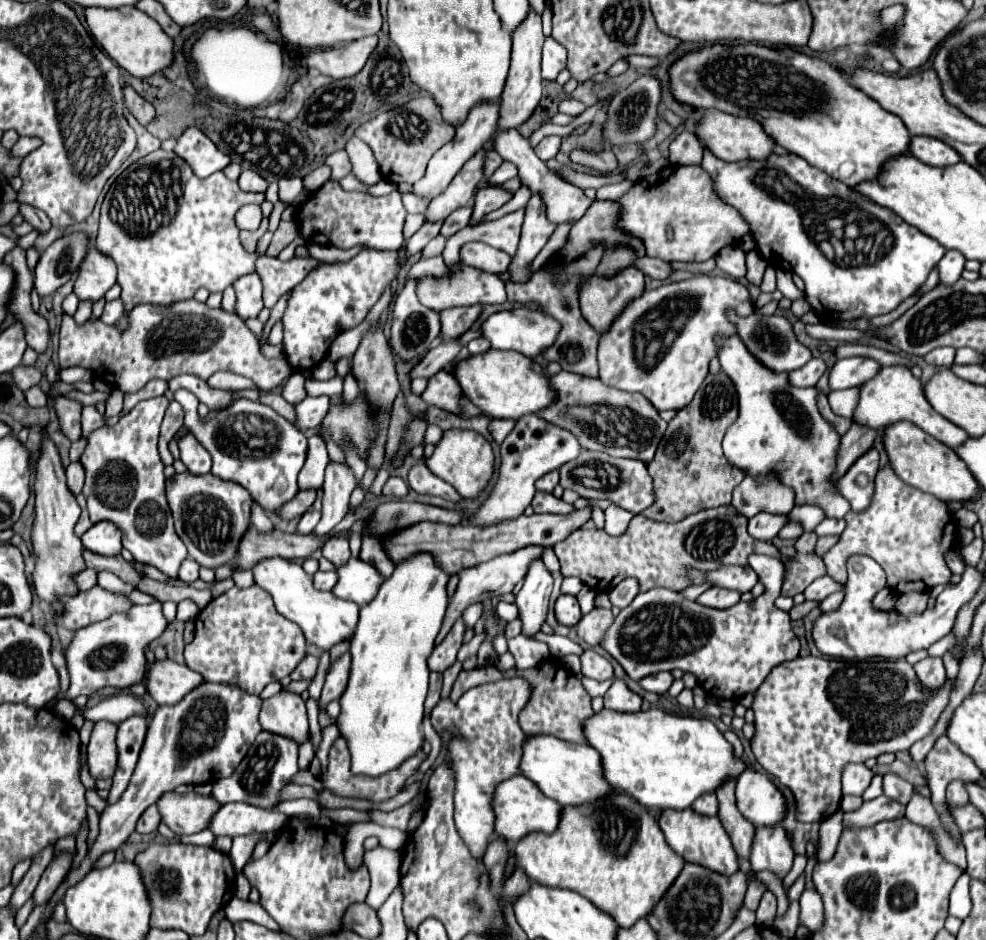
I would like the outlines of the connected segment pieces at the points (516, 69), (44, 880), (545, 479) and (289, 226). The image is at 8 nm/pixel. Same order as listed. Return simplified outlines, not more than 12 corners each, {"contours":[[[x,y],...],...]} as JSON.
{"contours":[[[540,14],[512,32],[498,128],[528,120],[542,96]],[[56,856],[42,874],[34,906],[44,906],[66,876],[72,858]],[[558,470],[538,480],[536,490],[552,492],[558,484]],[[280,222],[266,250],[278,256],[298,236],[294,222]]]}

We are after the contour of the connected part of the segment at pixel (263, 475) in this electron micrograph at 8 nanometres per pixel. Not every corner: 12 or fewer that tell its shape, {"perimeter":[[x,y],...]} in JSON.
{"perimeter":[[178,390],[184,426],[214,476],[266,512],[298,494],[308,440],[266,404],[240,398],[234,424],[202,424]]}

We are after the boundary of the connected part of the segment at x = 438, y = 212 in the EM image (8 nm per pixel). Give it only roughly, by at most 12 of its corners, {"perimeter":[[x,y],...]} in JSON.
{"perimeter":[[484,150],[462,166],[450,186],[430,202],[426,222],[444,220],[472,200],[482,180]]}

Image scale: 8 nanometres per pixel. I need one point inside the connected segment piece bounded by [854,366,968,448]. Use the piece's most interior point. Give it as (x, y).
(894, 395)

